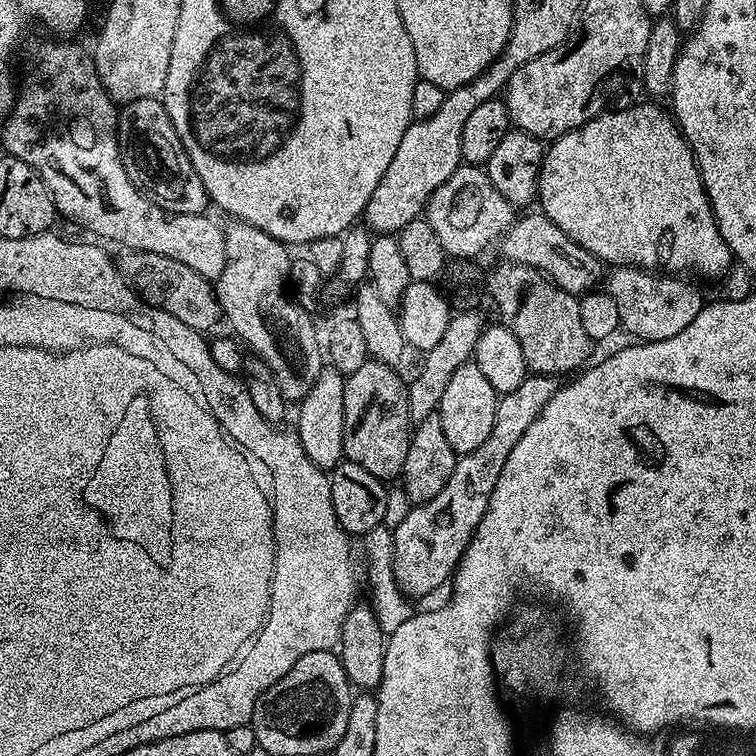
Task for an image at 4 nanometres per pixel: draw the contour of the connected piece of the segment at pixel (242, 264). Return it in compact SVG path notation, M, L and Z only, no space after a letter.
M236 220L224 228L226 238L226 266L222 266L222 274L214 281L216 297L220 303L223 319L233 328L231 331L246 345L247 351L273 372L274 382L288 402L299 402L310 394L310 386L320 376L322 367L322 340L316 337L316 328L307 311L292 299L286 287L288 267L292 265L293 257L288 256L289 245L281 244L270 234L258 230L258 226L250 226L246 222Z

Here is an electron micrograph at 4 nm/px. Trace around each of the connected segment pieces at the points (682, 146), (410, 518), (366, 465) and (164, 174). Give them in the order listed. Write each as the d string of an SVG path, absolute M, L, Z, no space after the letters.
M648 103L652 104L636 104L633 108L620 108L617 112L605 111L591 120L589 124L570 130L559 136L558 139L551 141L547 145L544 161L540 164L540 181L536 187L538 205L540 204L539 211L546 218L550 218L550 222L554 222L554 226L558 226L558 230L562 230L562 234L566 234L574 242L578 242L578 246L590 250L590 254L597 256L605 265L643 268L655 270L660 274L693 272L696 276L723 277L728 269L733 267L734 257L716 225L716 215L713 214L708 201L692 147L688 144L688 139L680 131L680 126L673 117L665 109L664 113L662 109L654 105L657 103Z
M530 374L522 386L503 393L496 401L494 430L490 430L486 442L482 442L478 450L465 452L457 459L450 482L442 486L442 491L435 498L410 507L405 516L395 521L392 565L394 578L405 596L428 596L435 588L443 584L445 587L451 581L457 564L468 549L468 543L472 541L472 535L476 533L478 522L482 522L482 514L486 514L490 494L494 494L494 486L502 475L502 466L506 466L506 458L510 458L510 450L514 450L522 434L526 434L530 422L542 414L542 406L554 398L557 387L555 376Z
M368 359L365 364L358 366L354 374L346 377L344 382L344 455L347 463L362 466L374 478L385 482L401 475L406 462L406 450L410 450L414 421L411 418L408 405L408 384L399 371L391 364L383 364L374 359Z
M151 96L150 98L127 101L118 112L116 140L120 144L120 160L124 164L130 182L134 182L137 190L143 196L148 197L150 202L154 202L162 210L174 214L202 216L209 211L210 201L202 186L202 178L198 178L182 142L174 130L174 122L170 122L170 114L166 114L163 99Z

